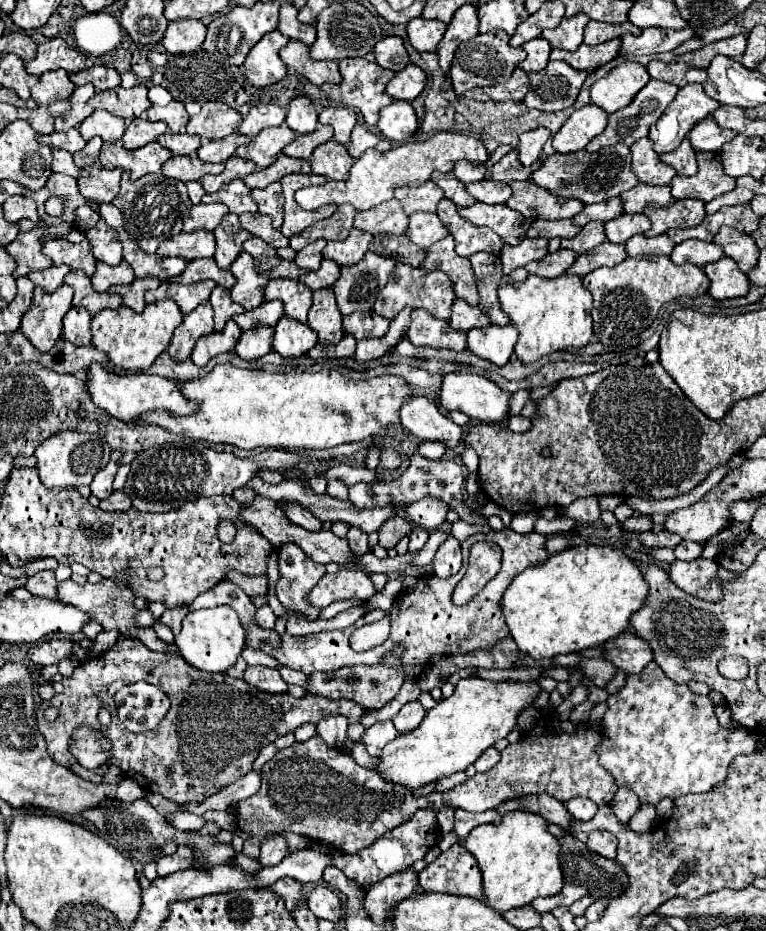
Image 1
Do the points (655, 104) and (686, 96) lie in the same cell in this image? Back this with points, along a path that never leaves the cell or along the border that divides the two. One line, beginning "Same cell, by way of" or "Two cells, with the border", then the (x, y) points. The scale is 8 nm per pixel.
Two cells, with the border (648, 136), (651, 125), (656, 123), (657, 119), (663, 115), (665, 109), (671, 104), (675, 95), (677, 95), (678, 88)

